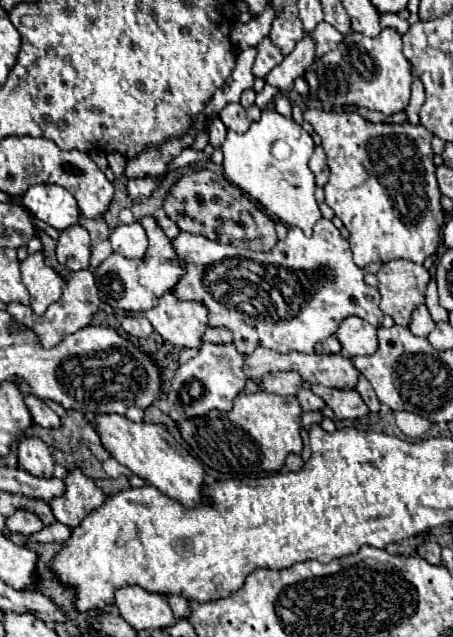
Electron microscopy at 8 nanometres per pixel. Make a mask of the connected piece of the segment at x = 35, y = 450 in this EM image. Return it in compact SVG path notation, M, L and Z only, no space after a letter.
M38 437L22 439L18 445L18 467L34 477L52 477L54 459L48 445L42 443Z

